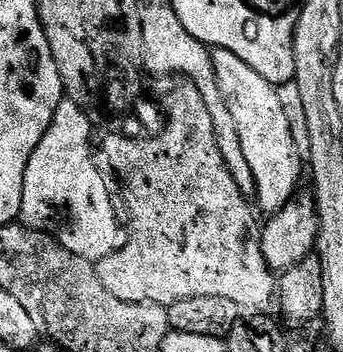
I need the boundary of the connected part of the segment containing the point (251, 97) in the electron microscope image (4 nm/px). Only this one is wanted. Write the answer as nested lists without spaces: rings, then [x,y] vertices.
[[[213,48],[211,54],[218,90],[226,102],[226,110],[230,110],[230,115],[234,118],[234,126],[238,126],[242,152],[246,154],[246,162],[250,162],[250,174],[254,174],[255,203],[258,208],[260,203],[261,213],[281,212],[289,200],[297,195],[302,159],[295,149],[290,124],[279,101],[277,85],[266,82],[262,74],[254,74],[254,69],[246,66],[246,62],[242,62],[242,58],[238,58],[238,54],[232,54],[230,50]]]

